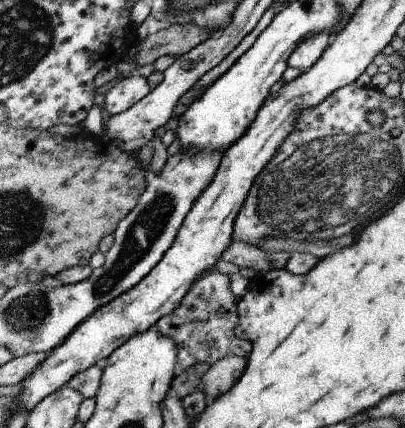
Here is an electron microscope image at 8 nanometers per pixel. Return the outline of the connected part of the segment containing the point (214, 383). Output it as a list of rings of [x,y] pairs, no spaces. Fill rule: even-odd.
[[[225,356],[211,365],[208,371],[202,376],[200,388],[206,392],[206,396],[216,398],[218,394],[224,394],[224,390],[230,390],[244,372],[244,366],[247,360],[244,356]]]

